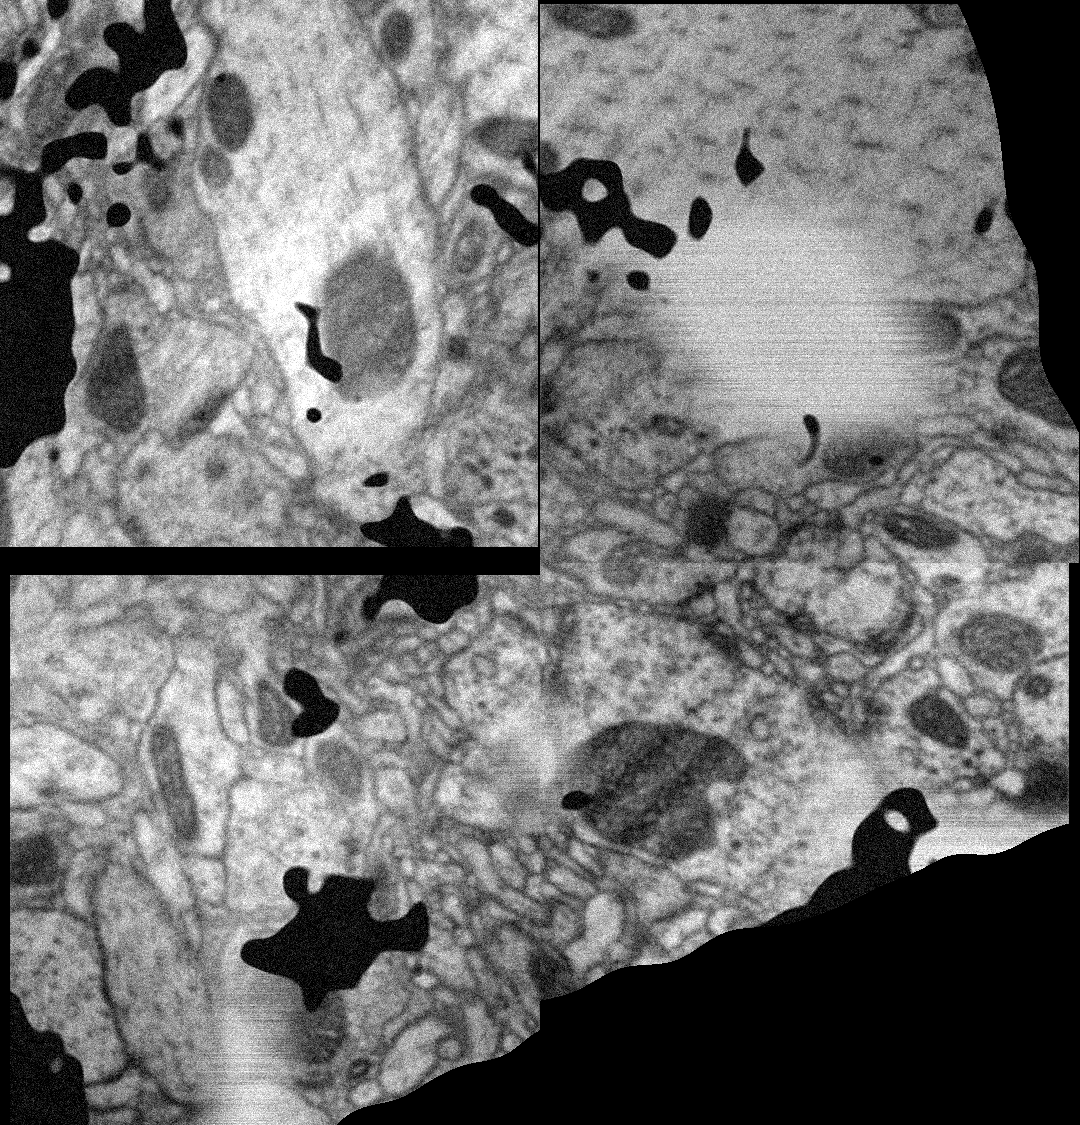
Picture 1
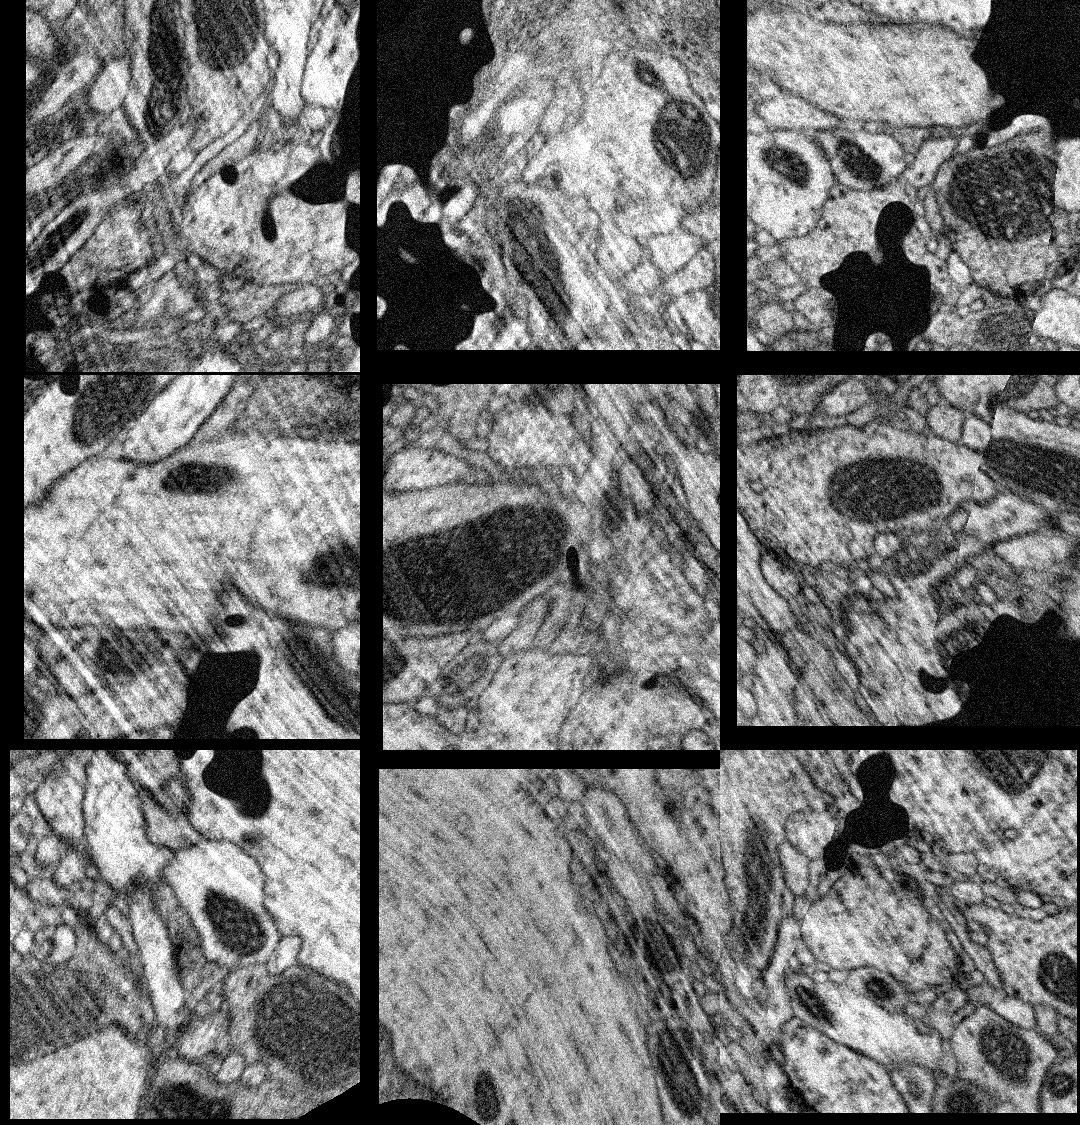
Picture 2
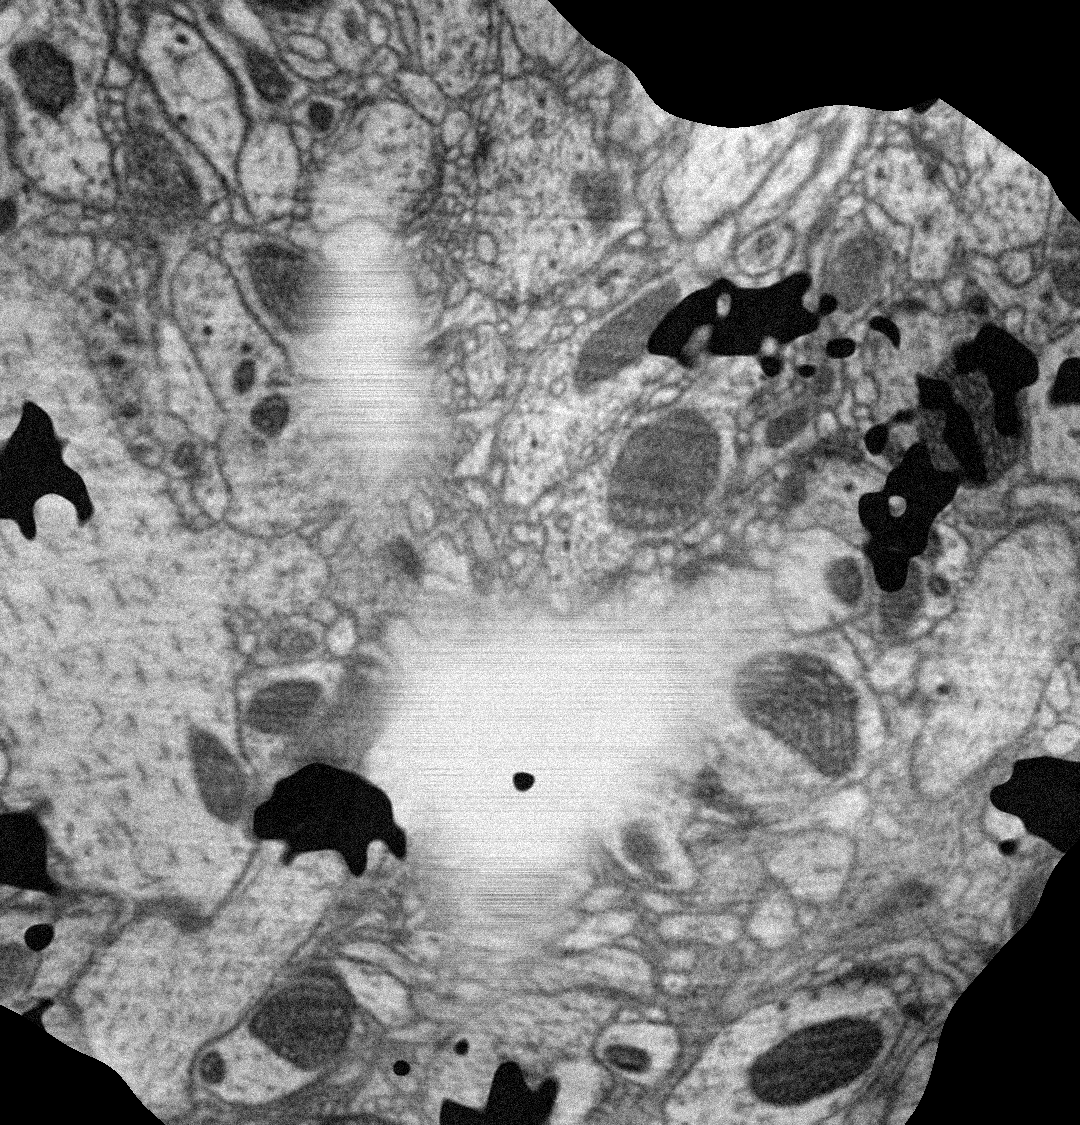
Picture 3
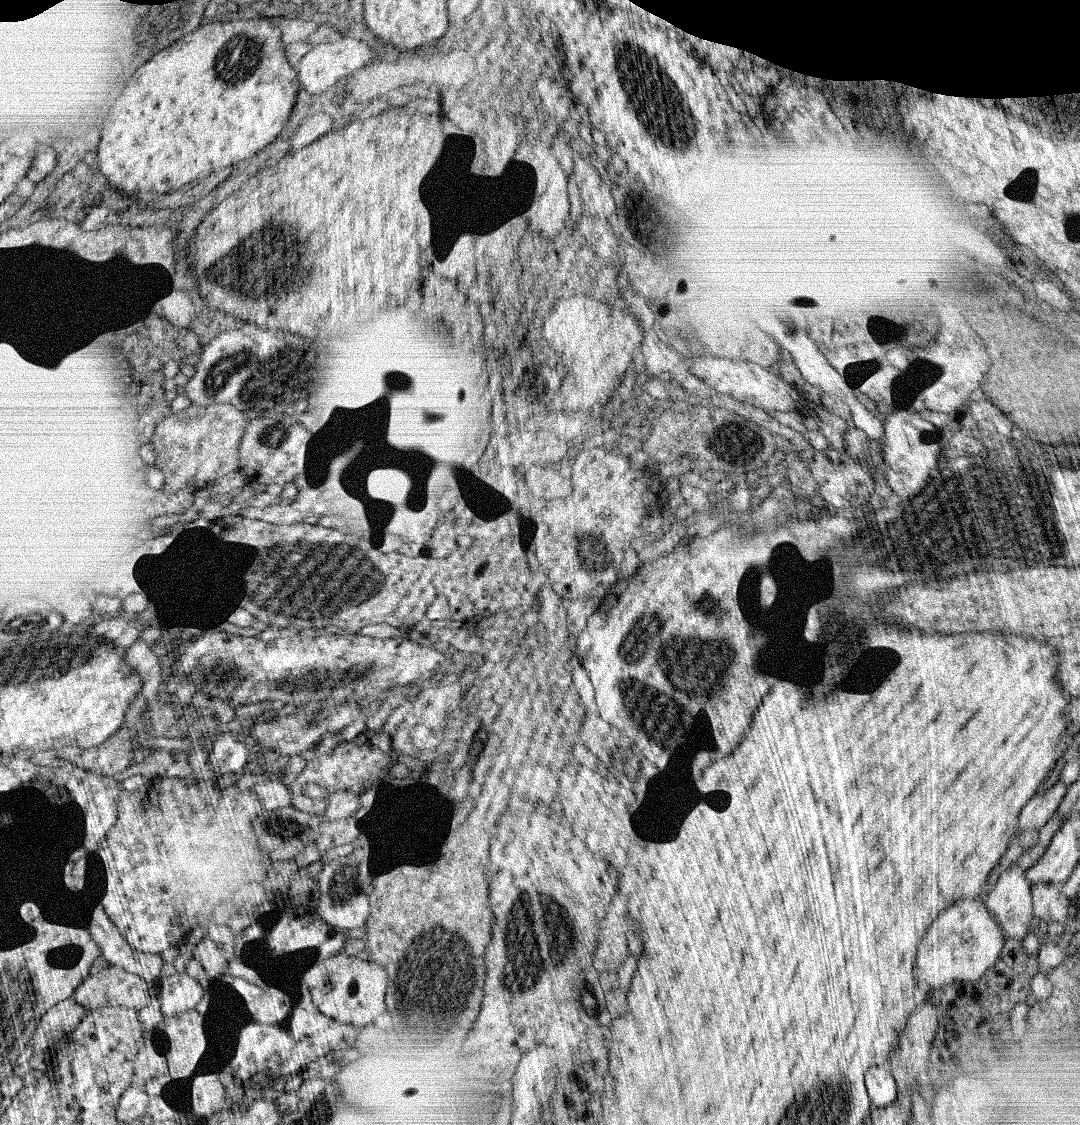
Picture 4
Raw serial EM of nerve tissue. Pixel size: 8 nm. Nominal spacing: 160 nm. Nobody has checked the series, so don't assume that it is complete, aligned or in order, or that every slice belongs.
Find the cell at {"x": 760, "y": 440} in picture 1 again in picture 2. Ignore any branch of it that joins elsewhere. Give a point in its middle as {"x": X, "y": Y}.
{"x": 747, "y": 796}

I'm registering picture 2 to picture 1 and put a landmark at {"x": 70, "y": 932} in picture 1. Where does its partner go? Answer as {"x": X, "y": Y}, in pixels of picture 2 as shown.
{"x": 882, "y": 16}

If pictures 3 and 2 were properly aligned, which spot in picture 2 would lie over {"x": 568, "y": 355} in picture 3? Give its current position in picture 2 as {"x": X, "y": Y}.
{"x": 830, "y": 528}

